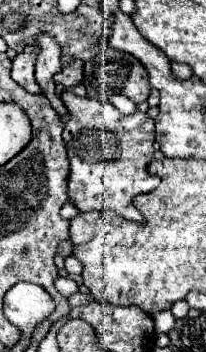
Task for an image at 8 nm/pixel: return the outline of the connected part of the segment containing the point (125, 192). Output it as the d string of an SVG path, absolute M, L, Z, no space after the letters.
M65 91L61 95L67 111L69 111L69 121L65 123L63 129L63 141L67 147L69 163L71 163L71 175L69 175L69 199L79 211L103 211L111 209L117 215L131 219L131 221L141 221L143 215L133 207L133 197L141 193L149 193L157 189L159 177L147 173L147 165L153 159L153 141L155 141L155 123L149 119L145 113L133 113L133 115L121 115L111 103L103 103L97 99L87 99L87 97L77 97L71 91Z

